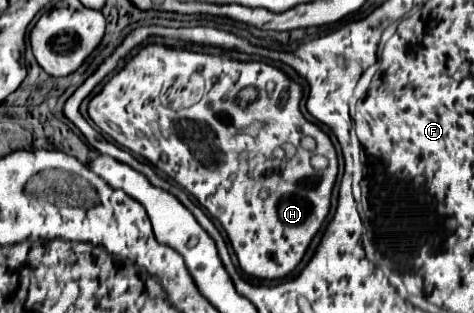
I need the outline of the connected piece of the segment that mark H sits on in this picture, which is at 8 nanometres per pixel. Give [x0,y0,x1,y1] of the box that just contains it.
[88,42,338,280]

